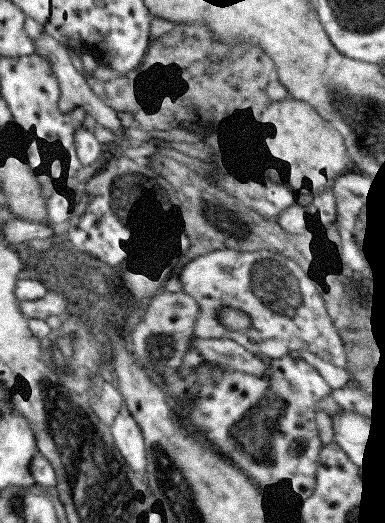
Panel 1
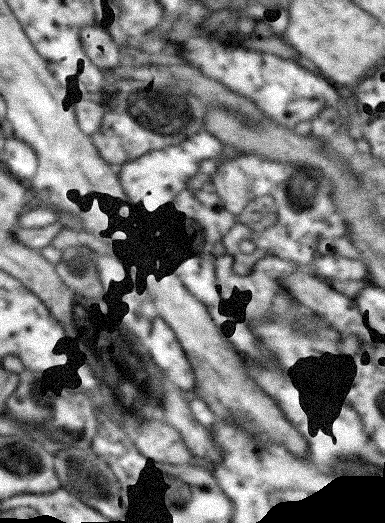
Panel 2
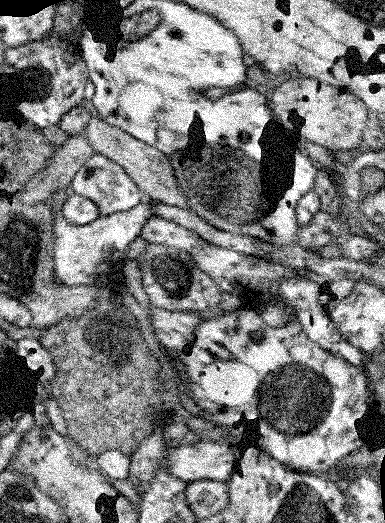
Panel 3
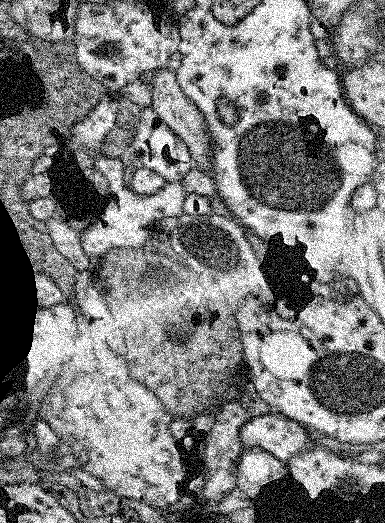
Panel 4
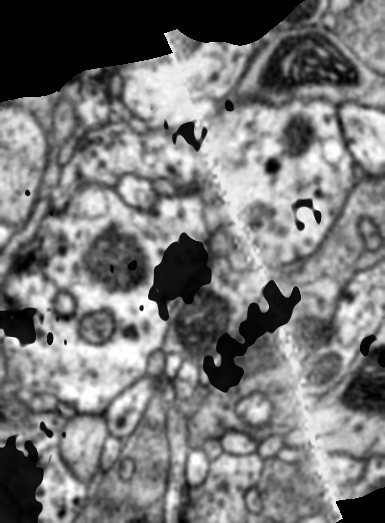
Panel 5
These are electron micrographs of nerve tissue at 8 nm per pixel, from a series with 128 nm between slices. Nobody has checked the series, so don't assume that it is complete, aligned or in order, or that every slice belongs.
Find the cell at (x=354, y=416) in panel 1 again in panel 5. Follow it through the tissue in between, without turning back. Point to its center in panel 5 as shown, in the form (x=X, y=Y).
(x=106, y=254)

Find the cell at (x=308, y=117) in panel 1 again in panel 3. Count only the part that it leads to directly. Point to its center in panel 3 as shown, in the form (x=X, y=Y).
(x=332, y=119)

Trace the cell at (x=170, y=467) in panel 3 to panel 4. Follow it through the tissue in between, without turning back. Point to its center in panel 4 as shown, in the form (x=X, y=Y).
(x=282, y=437)

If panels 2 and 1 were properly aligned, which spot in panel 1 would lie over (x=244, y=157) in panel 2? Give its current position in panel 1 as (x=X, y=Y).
(x=217, y=250)

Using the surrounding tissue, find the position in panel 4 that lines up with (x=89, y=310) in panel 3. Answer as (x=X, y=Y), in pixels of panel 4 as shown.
(x=146, y=275)

